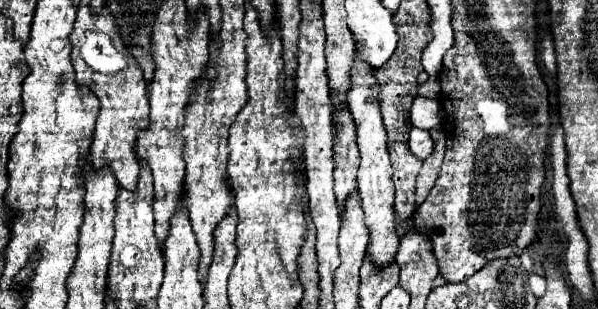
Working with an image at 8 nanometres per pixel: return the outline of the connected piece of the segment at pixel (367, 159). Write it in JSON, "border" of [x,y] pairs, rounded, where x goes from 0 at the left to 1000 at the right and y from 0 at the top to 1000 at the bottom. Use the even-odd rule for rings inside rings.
{"border":[[[597,178],[590,184],[587,210],[587,282],[580,294],[580,340],[590,372],[590,392],[597,405],[597,469],[600,469],[600,625],[607,644],[607,683],[617,735],[617,799],[614,819],[620,819],[620,838],[630,858],[647,858],[661,838],[661,812],[667,799],[667,761],[661,741],[661,709],[657,709],[657,586],[654,586],[654,521],[647,495],[647,424],[637,392],[637,359],[634,359],[634,269],[624,243],[624,217],[617,204],[607,204]]]}

